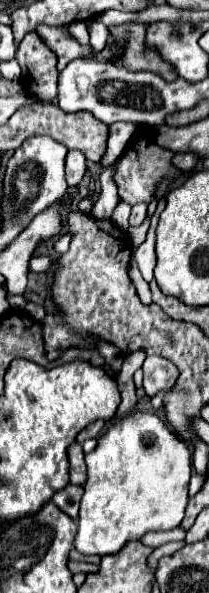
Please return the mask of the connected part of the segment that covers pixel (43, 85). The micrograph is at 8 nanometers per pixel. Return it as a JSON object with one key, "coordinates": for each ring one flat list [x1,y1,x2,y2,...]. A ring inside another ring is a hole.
{"coordinates":[[32,31,28,33,16,53,16,59,22,65,24,87,34,93,40,101,54,101,58,89,58,69,56,55,40,41,40,37]]}

